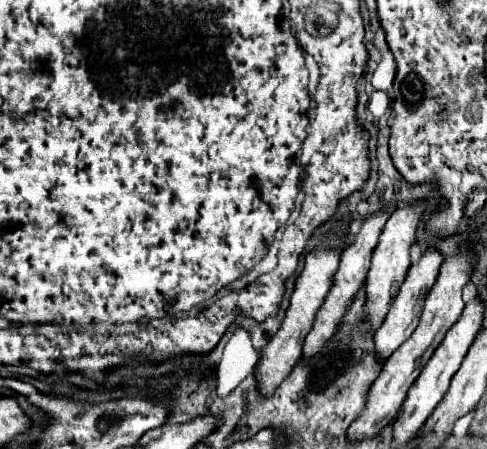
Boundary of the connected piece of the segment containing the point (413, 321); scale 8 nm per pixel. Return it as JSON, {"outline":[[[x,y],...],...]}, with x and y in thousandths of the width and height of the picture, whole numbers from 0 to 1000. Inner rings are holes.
{"outline":[[[881,548],[869,570],[860,575],[860,584],[844,588],[844,597],[836,601],[836,615],[819,641],[819,655],[811,664],[811,673],[803,677],[803,690],[799,699],[791,704],[782,731],[770,739],[770,771],[774,771],[774,788],[778,797],[795,797],[811,775],[819,775],[836,753],[840,744],[852,735],[856,717],[860,717],[860,704],[864,704],[864,690],[869,690],[869,673],[873,673],[873,659],[877,650],[885,646],[893,619],[897,619],[897,606],[901,606],[901,592],[910,584],[910,566],[893,552],[893,548]]]}

